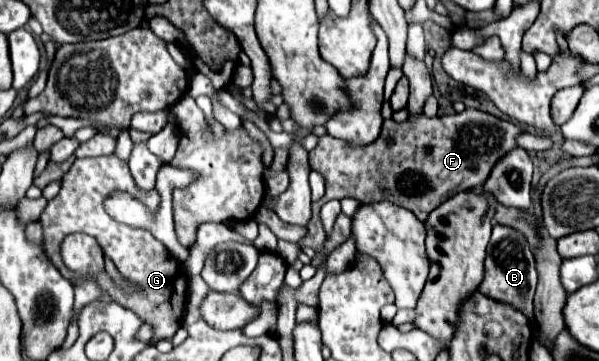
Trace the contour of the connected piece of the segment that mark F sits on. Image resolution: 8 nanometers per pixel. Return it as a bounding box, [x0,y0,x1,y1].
[309,108,523,220]

